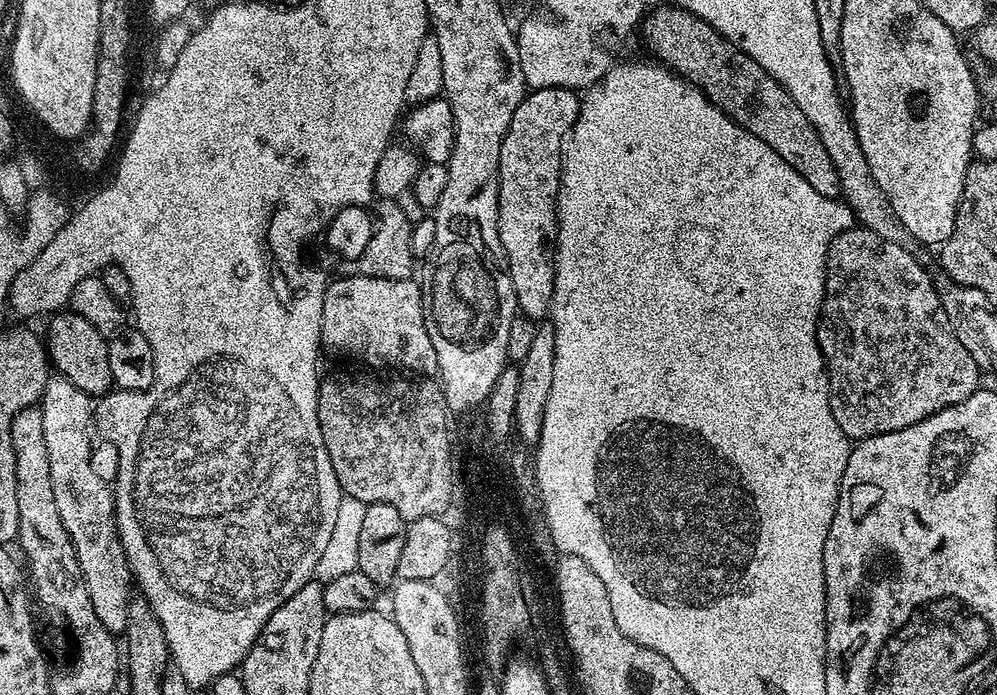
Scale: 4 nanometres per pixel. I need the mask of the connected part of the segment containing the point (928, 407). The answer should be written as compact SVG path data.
M863 226L847 228L834 242L830 242L830 250L826 258L826 278L824 279L824 310L820 313L820 325L816 327L816 340L820 343L820 353L824 356L824 367L828 370L828 401L834 414L834 422L848 436L849 441L859 442L869 436L890 434L894 430L906 430L906 426L914 426L935 412L954 406L958 402L966 402L970 394L981 387L980 368L972 357L972 352L960 341L958 333L952 329L953 317L946 314L940 301L940 293L936 290L933 277L924 273L924 268L904 249L903 243L895 244L882 239Z

